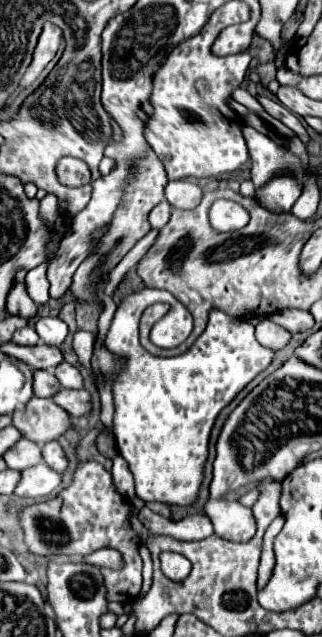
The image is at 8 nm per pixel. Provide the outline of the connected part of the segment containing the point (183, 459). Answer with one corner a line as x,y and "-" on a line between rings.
140,289
124,295
118,303
116,315
106,335
106,349
124,359
122,369
112,379
114,395
114,423
112,431
116,437
116,449
126,459
130,473
136,481
136,495
144,503
166,503
188,507
198,499
200,485
204,479
204,463
208,459
210,431
220,411
232,403
232,399
274,359
274,351
262,347
254,337
254,325
244,319
234,319
222,311
214,311
214,323
208,323
202,337
182,355
170,359
158,359
144,351
138,341
138,323
144,309
152,303
164,301
174,307
174,297
162,289

